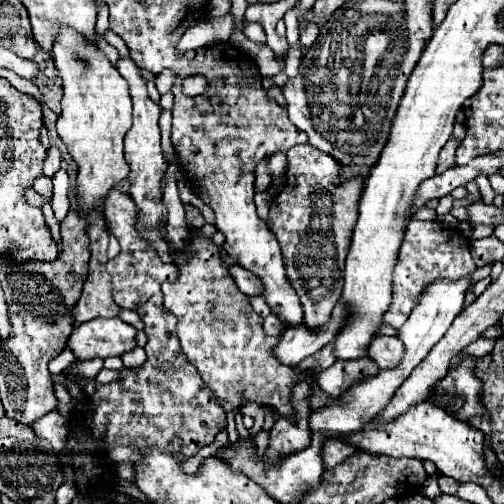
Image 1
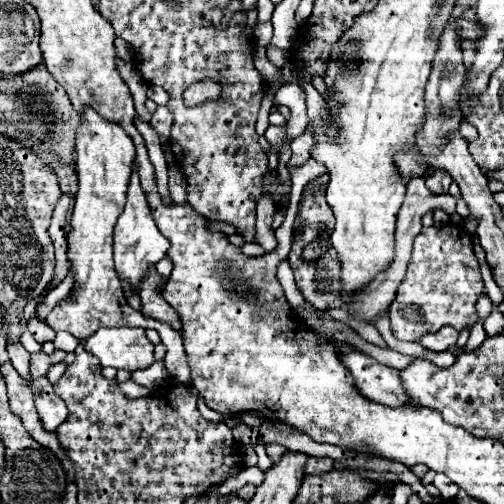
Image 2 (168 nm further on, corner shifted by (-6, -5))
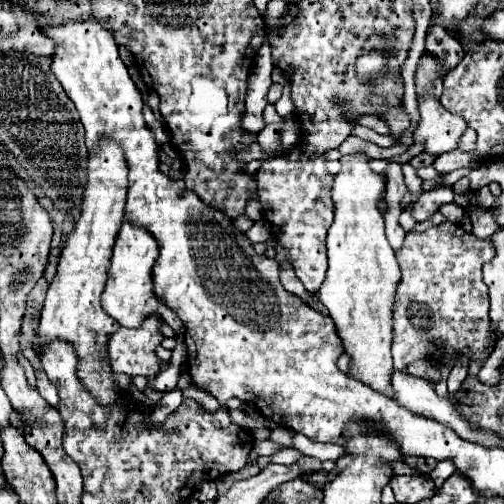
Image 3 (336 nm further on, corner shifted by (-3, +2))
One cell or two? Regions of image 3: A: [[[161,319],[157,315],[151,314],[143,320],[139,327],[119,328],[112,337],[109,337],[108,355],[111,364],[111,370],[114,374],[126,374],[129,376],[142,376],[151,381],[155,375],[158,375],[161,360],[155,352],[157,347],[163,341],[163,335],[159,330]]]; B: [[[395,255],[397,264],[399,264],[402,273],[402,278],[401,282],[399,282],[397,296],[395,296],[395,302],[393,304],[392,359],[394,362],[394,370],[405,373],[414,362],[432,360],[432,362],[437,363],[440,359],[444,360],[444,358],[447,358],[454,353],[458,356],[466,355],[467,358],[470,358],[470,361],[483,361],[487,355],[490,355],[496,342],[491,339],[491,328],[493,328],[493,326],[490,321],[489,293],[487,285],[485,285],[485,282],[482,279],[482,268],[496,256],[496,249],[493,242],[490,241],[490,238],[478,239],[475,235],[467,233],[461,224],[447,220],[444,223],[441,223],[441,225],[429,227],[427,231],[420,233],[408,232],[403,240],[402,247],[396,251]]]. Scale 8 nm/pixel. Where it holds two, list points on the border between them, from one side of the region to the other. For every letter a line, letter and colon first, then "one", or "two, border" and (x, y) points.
A: one
B: one

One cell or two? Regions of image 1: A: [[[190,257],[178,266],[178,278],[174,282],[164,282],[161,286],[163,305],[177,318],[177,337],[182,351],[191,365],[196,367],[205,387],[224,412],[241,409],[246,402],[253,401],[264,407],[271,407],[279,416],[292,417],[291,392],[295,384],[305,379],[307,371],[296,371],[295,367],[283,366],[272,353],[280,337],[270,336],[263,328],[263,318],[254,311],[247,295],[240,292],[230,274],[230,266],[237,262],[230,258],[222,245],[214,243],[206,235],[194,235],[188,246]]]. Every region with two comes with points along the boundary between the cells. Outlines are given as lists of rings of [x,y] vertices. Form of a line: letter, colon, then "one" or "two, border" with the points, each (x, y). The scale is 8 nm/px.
A: one

